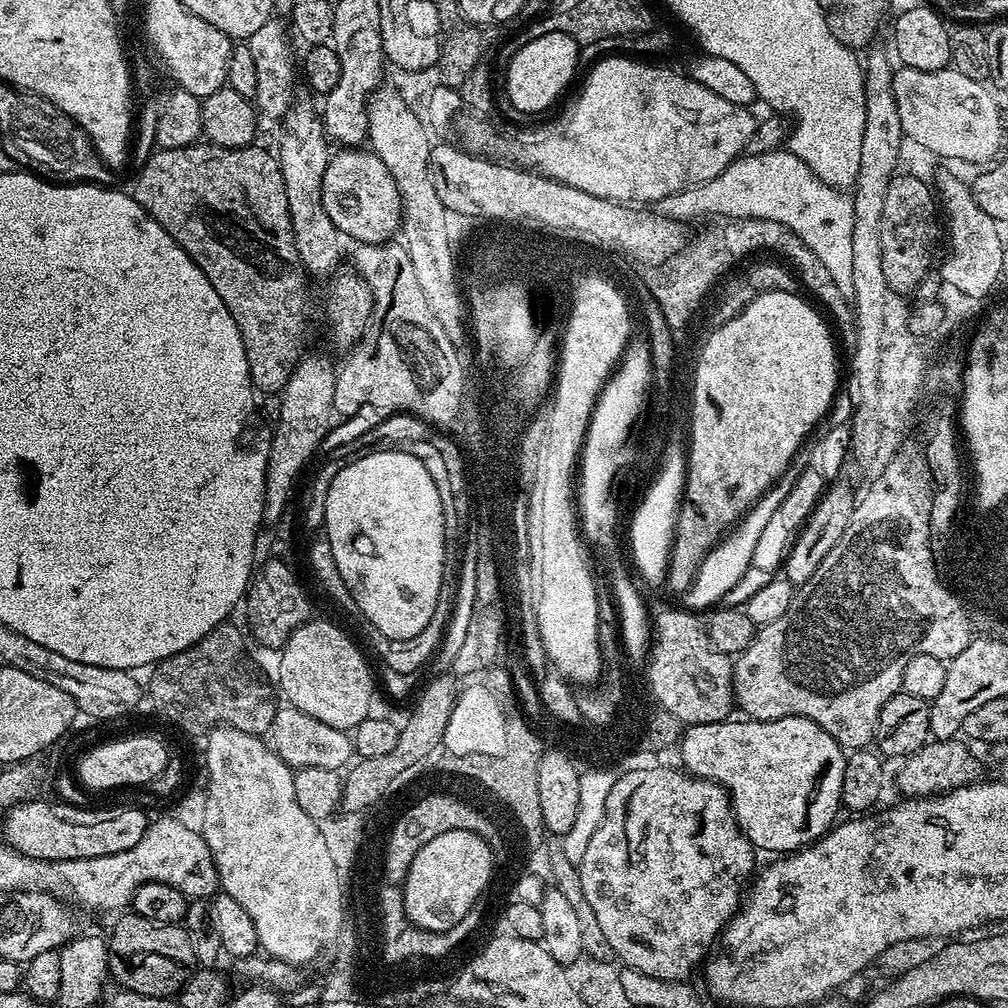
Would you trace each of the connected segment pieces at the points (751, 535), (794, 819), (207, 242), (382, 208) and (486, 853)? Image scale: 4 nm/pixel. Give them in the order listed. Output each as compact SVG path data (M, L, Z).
M785 474L760 495L760 499L744 513L742 519L721 539L716 547L711 548L706 554L706 558L700 563L700 568L696 572L694 582L682 594L682 604L688 610L701 610L700 608L711 609L723 601L726 590L746 574L746 566L750 566L750 558L754 555L754 546L758 543L758 538L762 535L762 530L766 526L766 521L772 517L774 510L778 510L778 505L782 503L782 498L790 494L790 486L793 477Z
M787 716L777 720L736 719L729 718L709 724L691 724L685 728L684 735L679 737L678 740L681 760L679 763L682 765L683 771L691 772L693 776L700 776L704 780L715 780L716 783L721 784L728 791L728 799L732 802L732 812L736 816L738 826L744 837L752 844L753 849L759 850L761 853L764 851L776 852L772 854L791 854L800 851L801 848L807 848L808 845L819 840L825 832L833 827L834 821L837 819L837 817L835 818L836 811L841 811L840 795L842 794L842 774L844 773L844 761L846 759L845 749L841 748L840 743L830 734L826 734L826 730L822 730L822 726L818 726L818 722L814 722L810 718Z
M197 142L187 144L185 148L162 148L153 151L153 156L133 174L132 181L126 185L126 191L134 202L138 202L138 206L142 206L142 210L146 210L146 214L150 218L154 218L154 222L158 222L158 226L162 226L162 230L166 230L166 234L170 234L170 238L174 238L174 242L178 242L178 246L182 246L182 250L186 250L186 254L200 267L202 274L206 274L210 286L214 286L214 290L218 290L218 298L222 298L222 302L226 302L226 310L230 310L230 314L238 326L238 334L242 334L246 362L250 366L250 378L253 385L261 393L264 391L280 394L283 393L284 384L290 378L297 360L302 356L299 348L304 344L304 280L306 281L306 273L304 264L298 258L298 250L294 242L280 161L273 153L271 156L266 149L256 147L223 148L217 144Z
M345 147L333 155L322 178L322 206L330 214L330 222L356 244L382 244L397 235L402 224L400 195L394 178L382 166L382 158L363 147Z
M446 830L446 834L438 834L438 838L430 838L422 850L412 853L412 861L402 885L405 912L412 925L426 931L448 931L458 925L466 917L476 900L485 895L488 883L492 880L492 864L494 857L492 848L478 834L470 830Z

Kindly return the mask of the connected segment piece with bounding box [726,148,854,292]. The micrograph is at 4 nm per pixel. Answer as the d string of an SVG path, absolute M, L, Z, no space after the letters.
M786 148L760 155L742 154L730 167L732 188L736 188L736 212L729 212L726 218L766 218L788 226L825 263L835 285L845 292L851 291L854 227L851 197L822 182Z

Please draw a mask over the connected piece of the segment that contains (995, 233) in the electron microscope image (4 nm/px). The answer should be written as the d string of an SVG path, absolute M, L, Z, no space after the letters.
M940 166L936 172L936 184L934 183L935 191L938 193L938 204L948 215L948 253L944 256L944 261L940 264L938 275L941 281L950 283L955 289L962 290L965 294L970 294L973 298L984 300L996 288L996 283L1001 283L1002 280L1002 254L1003 248L1006 245L1006 240L1000 237L1001 225L994 219L990 218L990 214L986 214L986 210L982 210L982 206L978 206L978 202L974 202L974 194L970 187L969 181L959 180L954 173L951 172L951 167Z

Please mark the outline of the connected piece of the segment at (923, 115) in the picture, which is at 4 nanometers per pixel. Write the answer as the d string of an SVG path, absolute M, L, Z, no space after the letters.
M900 66L892 73L892 86L903 135L909 141L912 139L918 147L941 156L944 162L965 160L968 164L980 164L976 166L987 165L1001 155L1000 147L1006 144L1006 137L1001 133L1001 119L996 118L996 108L983 92L980 81L969 82L966 74L958 74L958 70L951 66L937 72Z

